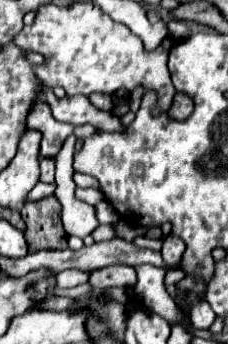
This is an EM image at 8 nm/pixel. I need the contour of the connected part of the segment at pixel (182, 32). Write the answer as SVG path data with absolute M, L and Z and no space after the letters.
M172 20L167 25L168 36L174 40L182 40L189 36L189 30L184 21Z

